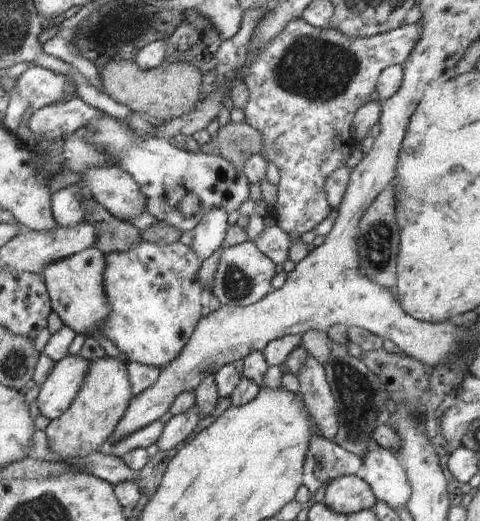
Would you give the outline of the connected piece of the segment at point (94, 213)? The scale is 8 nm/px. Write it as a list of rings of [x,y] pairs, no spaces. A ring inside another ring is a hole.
[[[84,200],[84,202],[88,207],[86,221],[94,227],[96,237],[92,247],[97,248],[104,256],[127,252],[143,241],[141,231],[133,224],[116,220],[115,216],[96,200]]]

